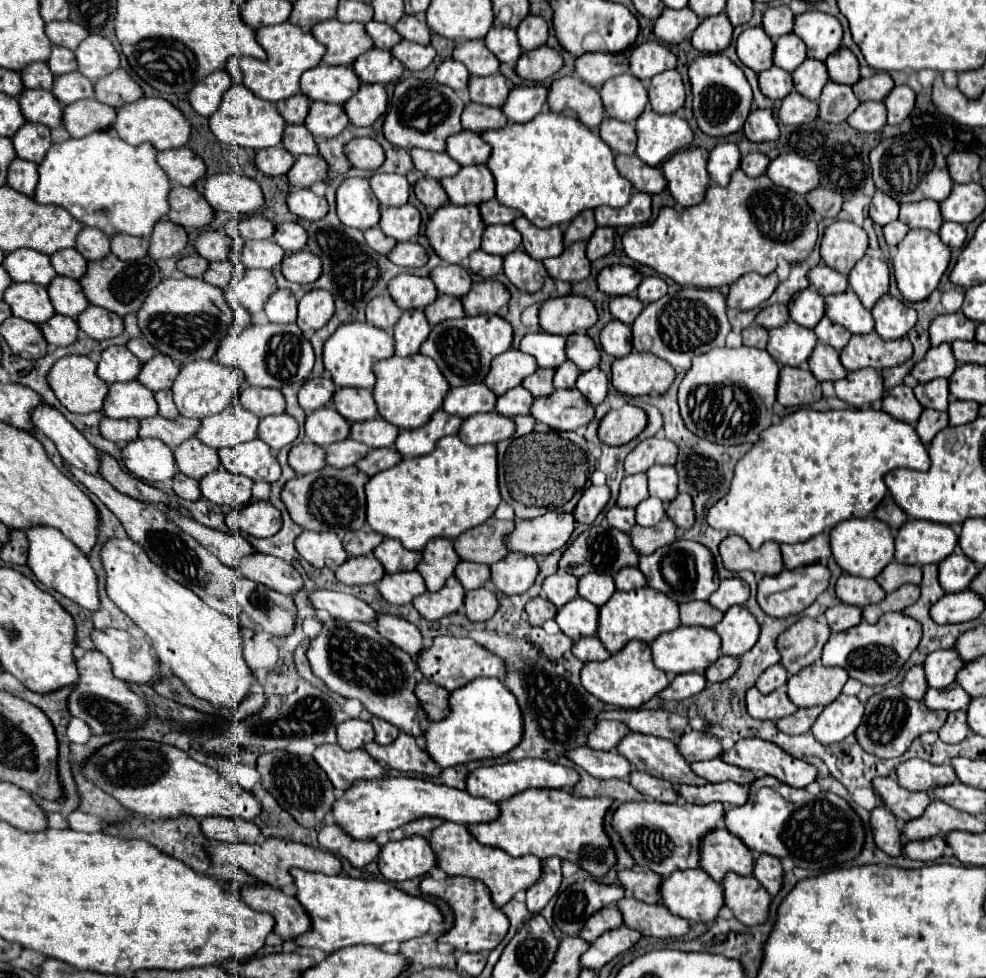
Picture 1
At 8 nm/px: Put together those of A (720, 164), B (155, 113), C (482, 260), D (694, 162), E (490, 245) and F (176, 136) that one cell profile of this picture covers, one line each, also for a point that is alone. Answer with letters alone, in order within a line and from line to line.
A
B F
C
D
E

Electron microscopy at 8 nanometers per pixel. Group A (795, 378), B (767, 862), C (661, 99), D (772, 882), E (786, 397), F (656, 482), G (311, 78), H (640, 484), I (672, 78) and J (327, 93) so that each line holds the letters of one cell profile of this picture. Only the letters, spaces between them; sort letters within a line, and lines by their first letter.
A E
B D
C I
F
G J
H

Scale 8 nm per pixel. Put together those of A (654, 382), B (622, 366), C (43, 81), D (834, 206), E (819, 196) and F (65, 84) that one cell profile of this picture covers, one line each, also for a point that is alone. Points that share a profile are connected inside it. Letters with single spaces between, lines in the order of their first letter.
A B
C
D E
F

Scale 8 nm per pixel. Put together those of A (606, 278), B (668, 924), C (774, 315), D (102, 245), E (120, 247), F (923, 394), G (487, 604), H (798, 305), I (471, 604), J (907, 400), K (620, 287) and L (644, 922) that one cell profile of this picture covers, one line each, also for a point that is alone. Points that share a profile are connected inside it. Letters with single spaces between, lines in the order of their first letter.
A K
B L
C
D
E
F
G I
H
J

